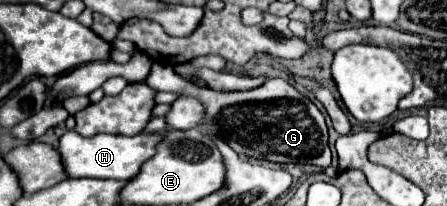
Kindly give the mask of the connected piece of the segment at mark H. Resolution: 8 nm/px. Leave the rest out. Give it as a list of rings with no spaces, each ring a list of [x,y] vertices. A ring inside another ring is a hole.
[[[68,130],[60,138],[58,152],[62,156],[62,164],[70,178],[114,178],[114,180],[132,180],[142,164],[156,154],[156,146],[162,142],[164,132],[150,134],[140,132],[136,136],[122,134],[96,134],[92,138],[82,138],[78,132]]]

